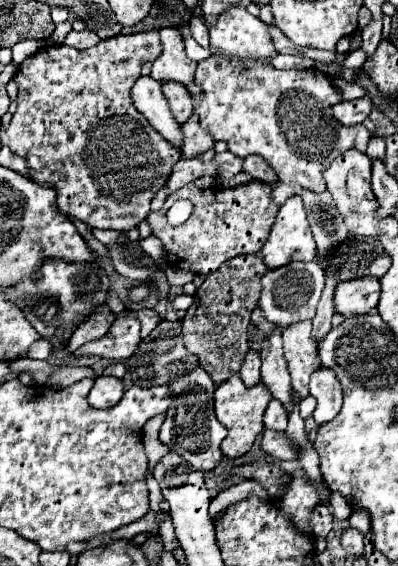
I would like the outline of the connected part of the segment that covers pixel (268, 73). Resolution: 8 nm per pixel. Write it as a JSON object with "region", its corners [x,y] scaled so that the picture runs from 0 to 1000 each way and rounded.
{"region":[[[520,102],[495,113],[485,141],[510,159],[500,187],[495,173],[485,173],[485,201],[500,201],[500,223],[540,247],[570,251],[570,261],[606,279],[626,272],[661,276],[711,325],[756,325],[781,339],[812,339],[817,322],[812,311],[802,311],[807,300],[817,300],[847,272],[877,261],[917,269],[932,247],[932,233],[912,219],[857,223],[847,212],[837,212],[827,191],[807,191],[807,148],[832,148],[832,138],[796,120],[731,127],[696,124],[681,113],[621,113],[621,120],[606,124],[595,113],[565,102]]]}

